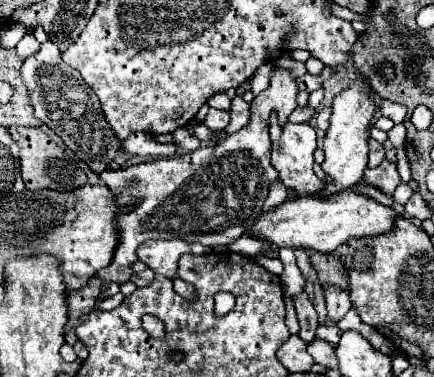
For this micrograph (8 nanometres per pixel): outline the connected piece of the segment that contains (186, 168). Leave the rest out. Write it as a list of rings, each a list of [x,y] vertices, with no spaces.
[[[274,68],[270,74],[270,86],[250,104],[248,124],[220,144],[202,146],[174,158],[160,158],[122,170],[102,172],[100,180],[116,194],[116,202],[120,206],[136,206],[132,212],[118,216],[120,244],[114,252],[112,264],[102,268],[96,276],[104,282],[128,282],[132,276],[130,264],[136,262],[136,250],[148,238],[182,238],[210,248],[230,246],[238,240],[246,232],[246,226],[262,214],[268,186],[278,178],[270,164],[270,114],[276,112],[280,126],[284,126],[290,112],[298,106],[296,94],[296,76],[288,70]]]

